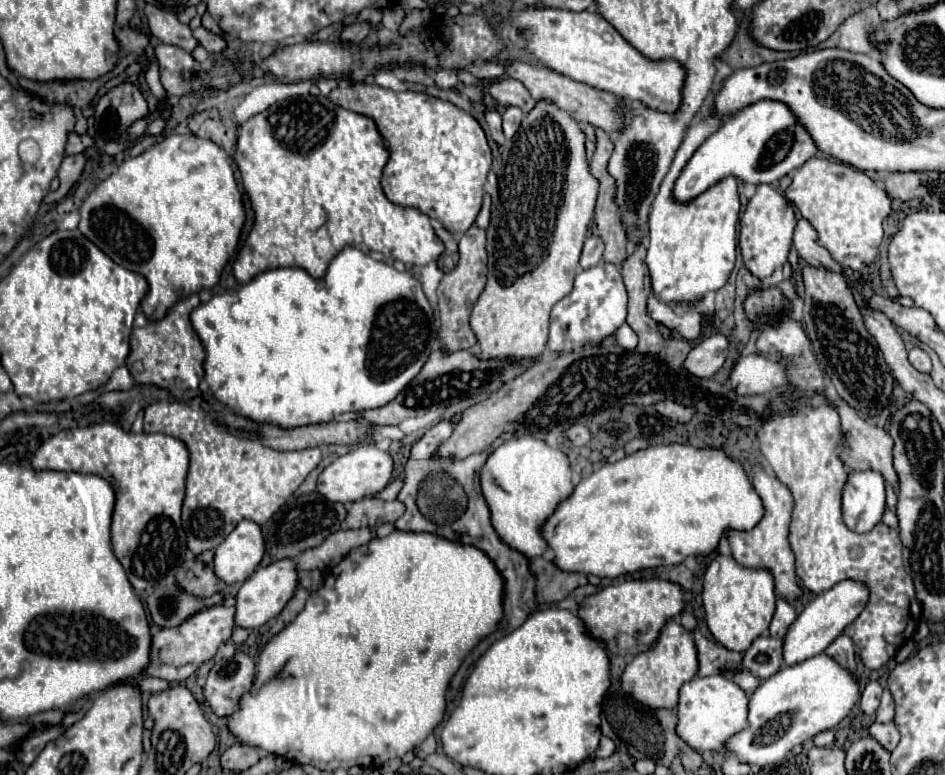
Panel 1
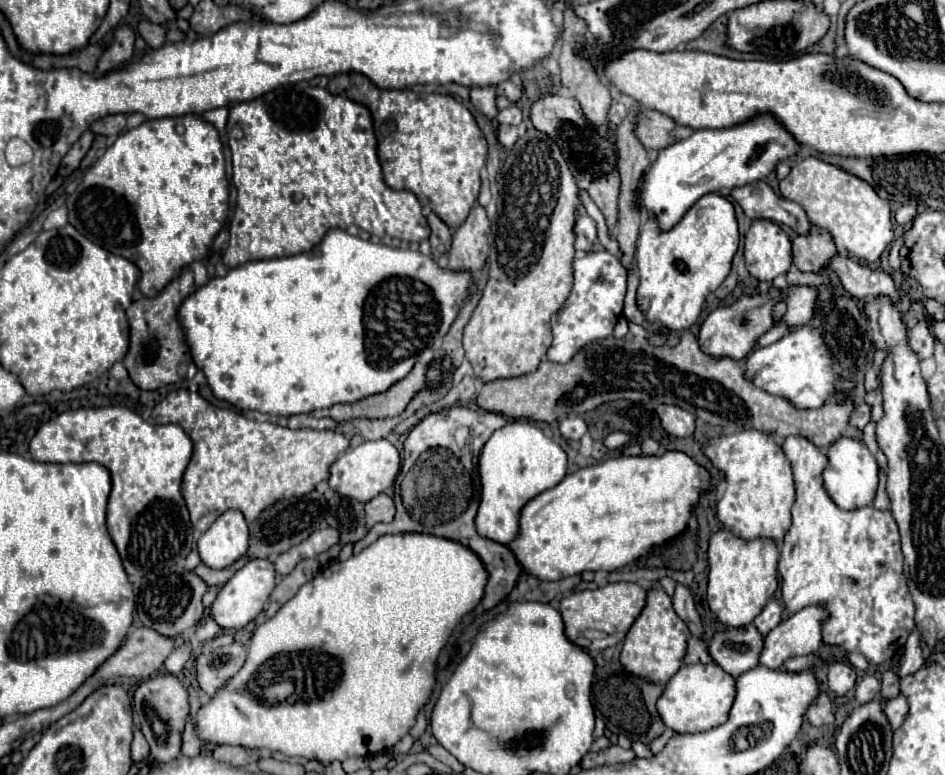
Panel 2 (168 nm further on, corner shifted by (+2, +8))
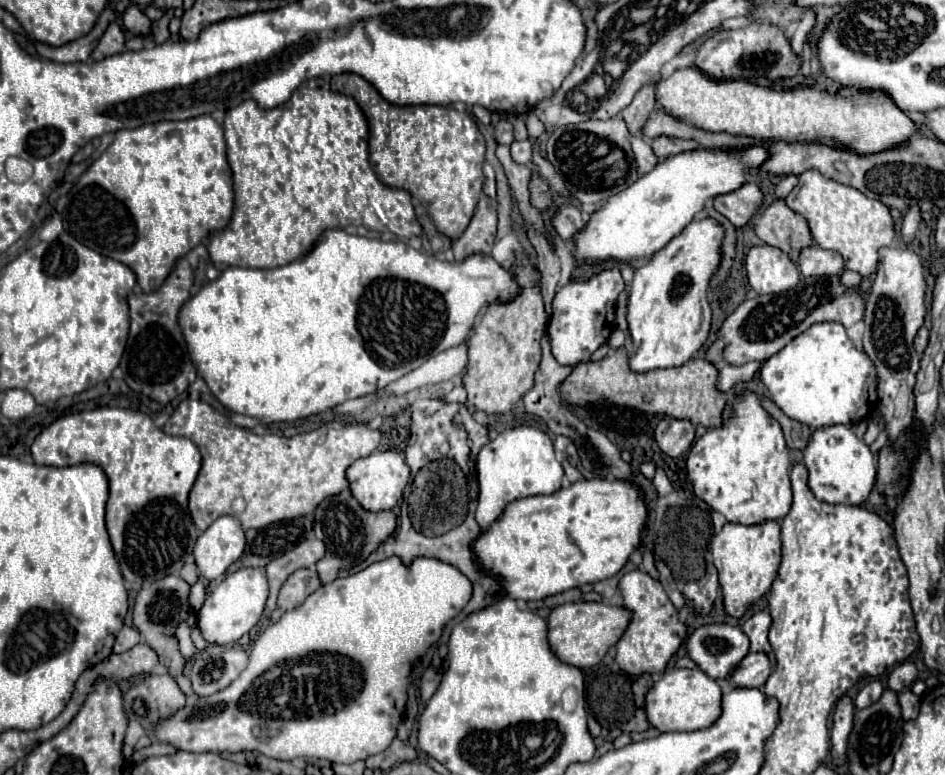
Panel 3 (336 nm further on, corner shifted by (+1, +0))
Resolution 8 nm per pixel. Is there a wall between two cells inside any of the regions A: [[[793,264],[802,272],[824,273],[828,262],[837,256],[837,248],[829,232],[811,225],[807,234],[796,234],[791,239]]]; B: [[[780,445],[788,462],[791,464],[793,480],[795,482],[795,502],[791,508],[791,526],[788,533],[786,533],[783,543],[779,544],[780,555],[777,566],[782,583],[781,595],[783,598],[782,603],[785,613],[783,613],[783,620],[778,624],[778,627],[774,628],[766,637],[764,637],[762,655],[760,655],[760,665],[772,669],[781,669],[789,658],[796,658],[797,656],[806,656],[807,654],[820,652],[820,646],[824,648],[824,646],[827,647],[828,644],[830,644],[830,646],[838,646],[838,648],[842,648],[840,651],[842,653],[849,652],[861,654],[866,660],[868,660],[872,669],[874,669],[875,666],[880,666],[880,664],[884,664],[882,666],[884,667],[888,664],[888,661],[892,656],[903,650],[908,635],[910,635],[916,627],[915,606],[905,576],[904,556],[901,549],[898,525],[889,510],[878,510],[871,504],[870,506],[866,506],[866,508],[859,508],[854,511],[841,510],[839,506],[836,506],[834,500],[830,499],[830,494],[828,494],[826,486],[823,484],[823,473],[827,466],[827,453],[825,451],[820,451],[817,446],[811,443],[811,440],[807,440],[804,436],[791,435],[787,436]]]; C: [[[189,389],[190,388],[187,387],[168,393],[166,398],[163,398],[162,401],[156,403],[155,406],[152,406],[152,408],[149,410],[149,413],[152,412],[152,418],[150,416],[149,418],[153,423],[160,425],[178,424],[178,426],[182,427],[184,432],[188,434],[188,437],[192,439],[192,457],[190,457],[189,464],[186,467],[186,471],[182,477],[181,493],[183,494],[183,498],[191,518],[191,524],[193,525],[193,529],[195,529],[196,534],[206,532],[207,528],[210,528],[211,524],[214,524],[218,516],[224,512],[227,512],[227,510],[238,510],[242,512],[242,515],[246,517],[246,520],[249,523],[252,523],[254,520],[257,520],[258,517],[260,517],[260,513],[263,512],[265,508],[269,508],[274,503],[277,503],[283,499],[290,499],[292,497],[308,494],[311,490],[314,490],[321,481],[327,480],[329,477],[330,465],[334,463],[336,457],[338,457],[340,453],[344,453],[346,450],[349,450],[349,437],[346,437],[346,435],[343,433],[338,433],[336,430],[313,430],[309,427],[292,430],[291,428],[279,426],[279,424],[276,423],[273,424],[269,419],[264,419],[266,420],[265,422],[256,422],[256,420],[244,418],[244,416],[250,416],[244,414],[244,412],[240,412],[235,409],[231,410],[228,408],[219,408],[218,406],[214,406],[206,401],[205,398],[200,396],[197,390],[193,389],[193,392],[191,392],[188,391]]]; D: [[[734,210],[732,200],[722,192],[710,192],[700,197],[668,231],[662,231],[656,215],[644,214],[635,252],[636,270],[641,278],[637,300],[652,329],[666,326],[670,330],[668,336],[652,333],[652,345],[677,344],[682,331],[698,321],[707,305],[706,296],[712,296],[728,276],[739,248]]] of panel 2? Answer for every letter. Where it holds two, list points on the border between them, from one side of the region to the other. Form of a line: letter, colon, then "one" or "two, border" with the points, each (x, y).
A: one
B: two, border (783, 619), (801, 607), (812, 603), (820, 603), (829, 614), (821, 630), (824, 645)
C: one
D: one

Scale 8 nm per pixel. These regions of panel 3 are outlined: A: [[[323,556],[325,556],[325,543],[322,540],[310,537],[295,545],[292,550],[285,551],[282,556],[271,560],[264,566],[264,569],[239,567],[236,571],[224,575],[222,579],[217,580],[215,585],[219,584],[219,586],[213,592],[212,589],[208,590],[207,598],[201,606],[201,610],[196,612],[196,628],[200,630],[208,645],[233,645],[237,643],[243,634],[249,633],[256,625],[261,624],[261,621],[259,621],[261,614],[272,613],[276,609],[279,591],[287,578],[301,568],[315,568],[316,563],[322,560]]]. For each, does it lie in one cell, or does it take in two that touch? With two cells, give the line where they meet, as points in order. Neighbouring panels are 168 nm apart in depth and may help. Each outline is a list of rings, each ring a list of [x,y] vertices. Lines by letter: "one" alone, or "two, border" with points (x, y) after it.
A: two, border (264, 569), (268, 586), (265, 612)

